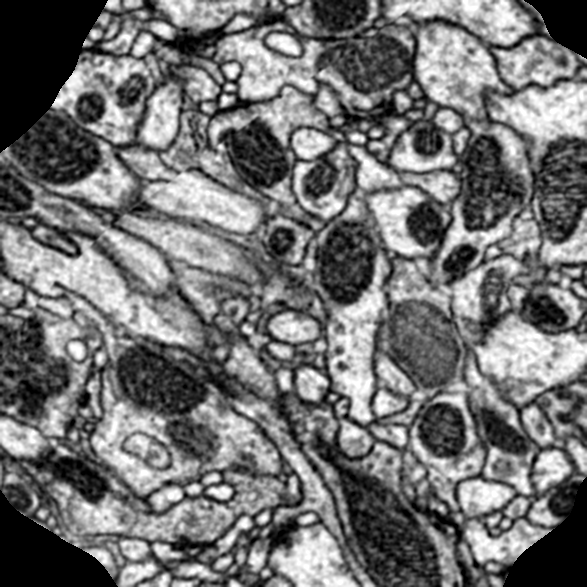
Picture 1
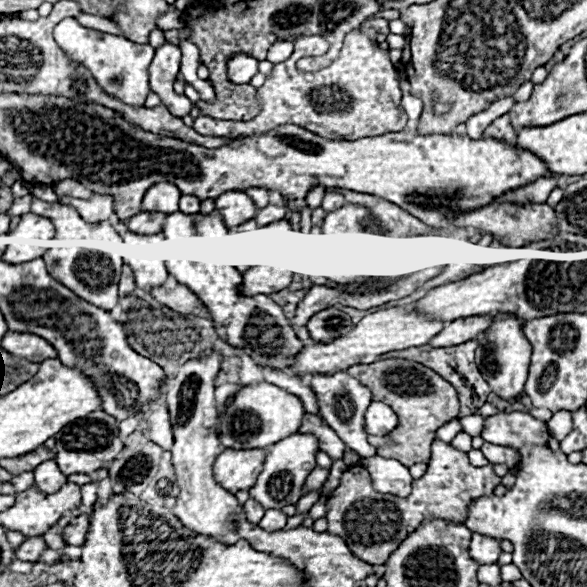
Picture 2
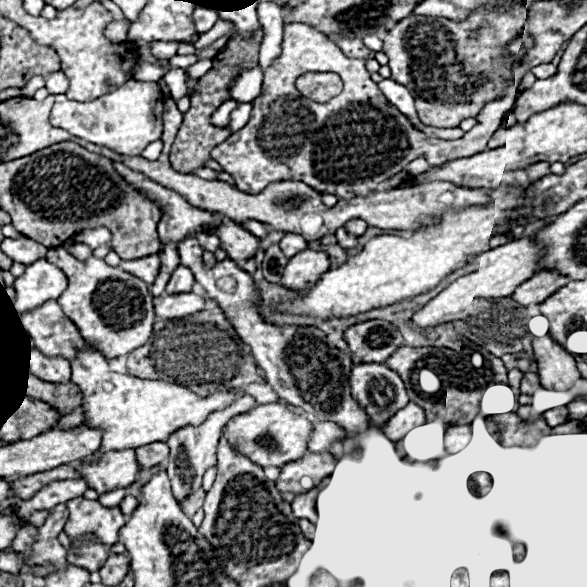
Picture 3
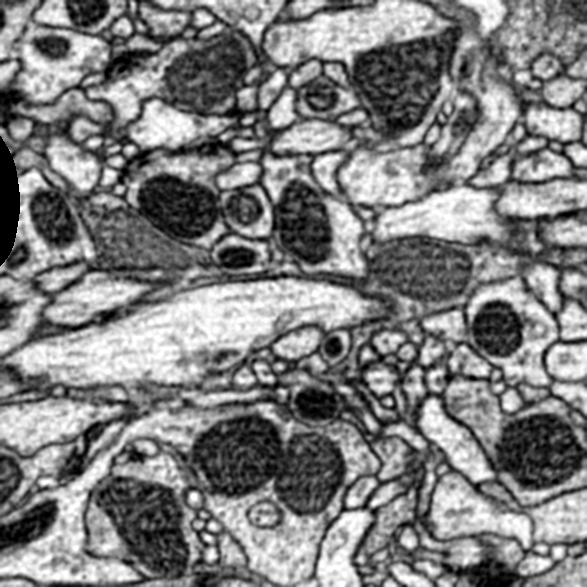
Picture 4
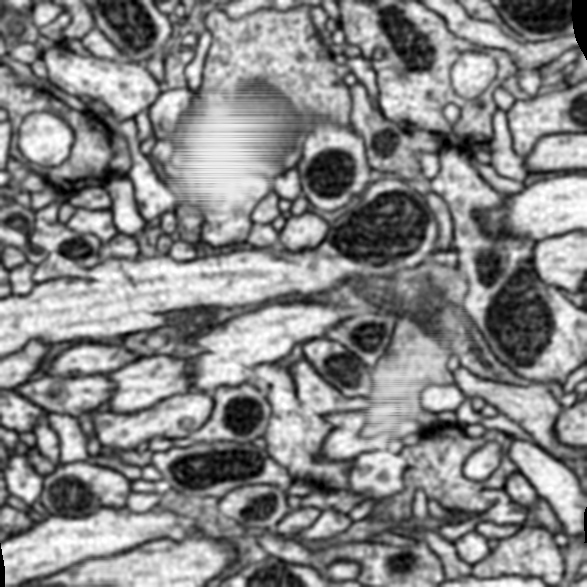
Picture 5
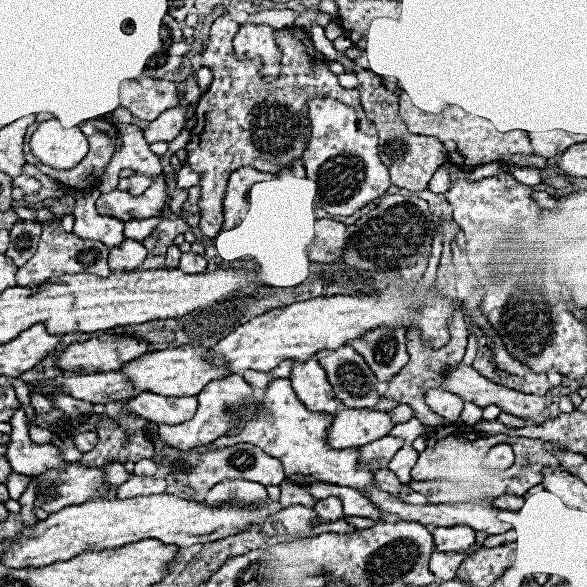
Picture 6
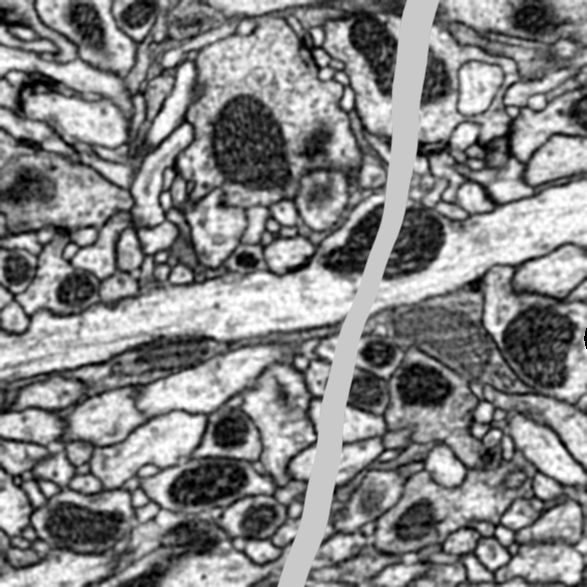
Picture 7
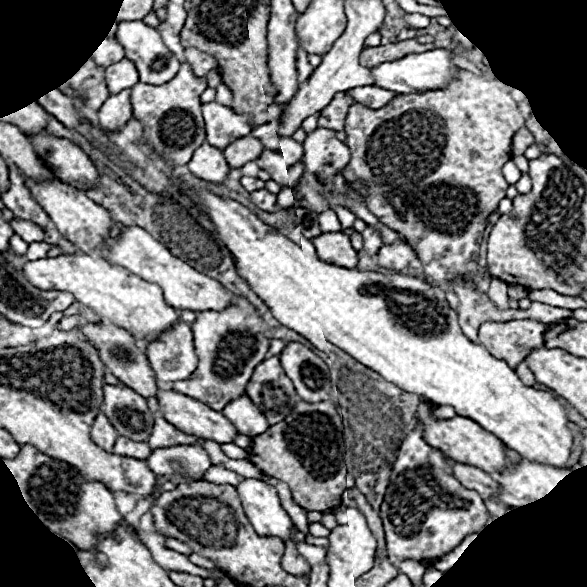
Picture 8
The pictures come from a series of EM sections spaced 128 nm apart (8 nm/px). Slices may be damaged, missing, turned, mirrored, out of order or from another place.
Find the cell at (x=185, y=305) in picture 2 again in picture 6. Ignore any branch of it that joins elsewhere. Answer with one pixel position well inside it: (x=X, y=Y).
(x=131, y=254)

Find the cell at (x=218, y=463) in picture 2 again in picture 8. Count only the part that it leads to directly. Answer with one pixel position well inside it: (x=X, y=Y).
(x=191, y=417)

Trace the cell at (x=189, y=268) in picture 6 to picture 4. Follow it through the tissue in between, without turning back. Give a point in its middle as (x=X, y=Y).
(x=383, y=341)

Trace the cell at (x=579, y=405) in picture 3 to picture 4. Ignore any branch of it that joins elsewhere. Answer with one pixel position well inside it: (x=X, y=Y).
(x=79, y=129)

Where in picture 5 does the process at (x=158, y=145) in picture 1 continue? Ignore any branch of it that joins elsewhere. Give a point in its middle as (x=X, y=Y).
(x=555, y=483)

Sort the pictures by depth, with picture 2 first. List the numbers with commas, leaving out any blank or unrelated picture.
2, 1, 3, 4, 8, 7, 5, 6

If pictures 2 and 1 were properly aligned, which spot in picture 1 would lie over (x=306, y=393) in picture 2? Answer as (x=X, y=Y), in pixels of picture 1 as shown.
(x=348, y=203)

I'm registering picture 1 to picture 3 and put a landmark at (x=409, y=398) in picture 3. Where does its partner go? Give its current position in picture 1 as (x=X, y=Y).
(x=298, y=163)

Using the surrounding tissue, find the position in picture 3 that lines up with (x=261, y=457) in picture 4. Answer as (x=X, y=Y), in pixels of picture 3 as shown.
(x=331, y=143)

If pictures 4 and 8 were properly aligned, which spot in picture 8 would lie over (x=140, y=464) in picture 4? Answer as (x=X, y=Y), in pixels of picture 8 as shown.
(x=521, y=274)

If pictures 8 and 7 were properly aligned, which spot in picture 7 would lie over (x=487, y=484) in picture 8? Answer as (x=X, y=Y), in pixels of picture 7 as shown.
(x=577, y=290)

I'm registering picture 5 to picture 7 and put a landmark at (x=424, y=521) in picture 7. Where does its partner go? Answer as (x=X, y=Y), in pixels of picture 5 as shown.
(x=407, y=511)

